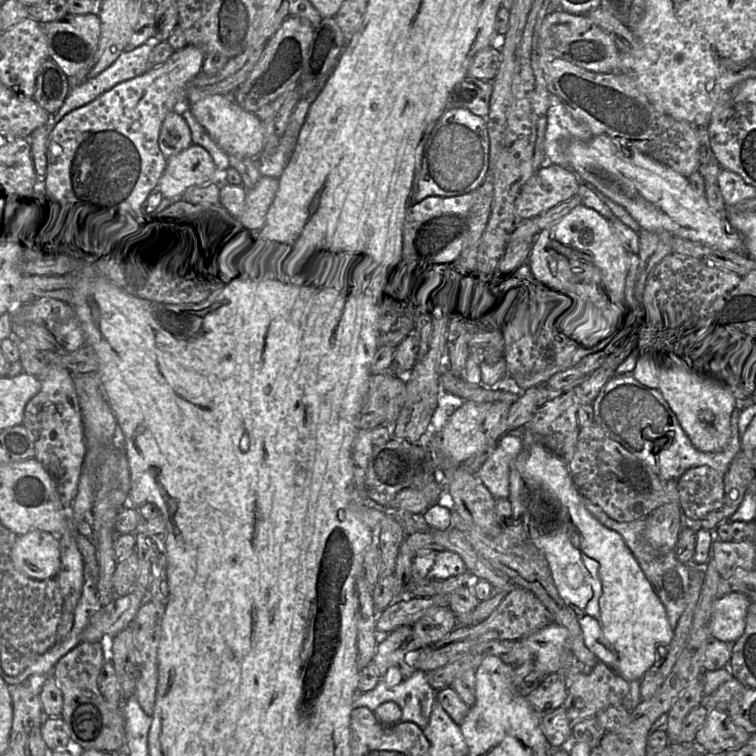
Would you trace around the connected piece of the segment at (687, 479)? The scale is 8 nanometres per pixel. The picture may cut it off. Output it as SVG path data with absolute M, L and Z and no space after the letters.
M711 467L691 468L677 483L679 505L687 521L700 521L724 505L724 476Z

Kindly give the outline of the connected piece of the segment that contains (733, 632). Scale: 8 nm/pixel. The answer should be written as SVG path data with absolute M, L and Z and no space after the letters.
M740 592L716 600L711 612L711 637L729 644L736 642L744 633L750 604L749 597Z

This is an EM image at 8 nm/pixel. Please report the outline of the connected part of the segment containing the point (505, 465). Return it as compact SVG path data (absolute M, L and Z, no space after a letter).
M506 433L500 437L491 455L477 471L476 477L495 499L508 499L509 472L513 461L523 450L521 437Z

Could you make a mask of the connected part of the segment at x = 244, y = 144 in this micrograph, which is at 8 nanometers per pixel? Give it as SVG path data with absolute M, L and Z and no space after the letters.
M209 95L186 103L213 141L228 155L258 157L264 147L263 126L254 113L243 110L231 96Z

